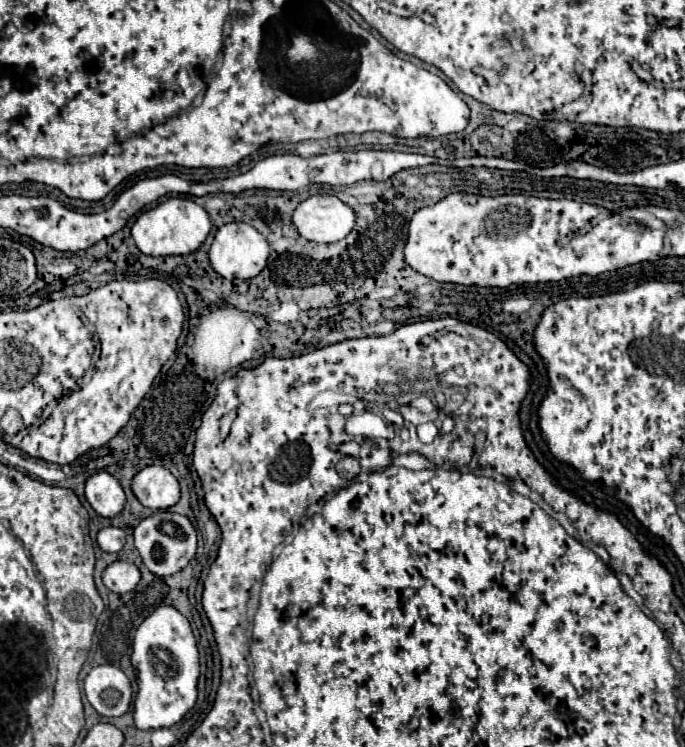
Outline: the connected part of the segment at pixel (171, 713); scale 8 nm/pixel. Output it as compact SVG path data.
M161 605L135 631L131 665L137 673L137 697L133 703L135 727L149 731L179 723L197 701L199 651L189 621L175 609Z

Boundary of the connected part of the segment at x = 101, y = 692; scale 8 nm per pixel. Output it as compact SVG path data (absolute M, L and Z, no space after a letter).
M99 665L85 677L85 695L93 709L105 717L127 713L133 697L127 675L115 665Z

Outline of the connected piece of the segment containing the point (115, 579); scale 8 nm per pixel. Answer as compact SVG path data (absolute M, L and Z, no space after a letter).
M113 561L107 565L107 569L103 571L103 583L109 591L123 595L127 591L131 591L141 579L139 569L133 563L127 561Z

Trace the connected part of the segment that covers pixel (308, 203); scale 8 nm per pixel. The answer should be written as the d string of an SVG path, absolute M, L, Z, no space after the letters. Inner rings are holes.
M311 195L293 211L293 225L313 243L335 243L353 229L355 215L333 195Z

